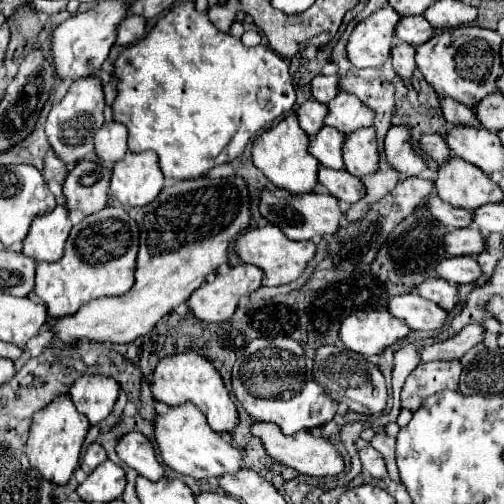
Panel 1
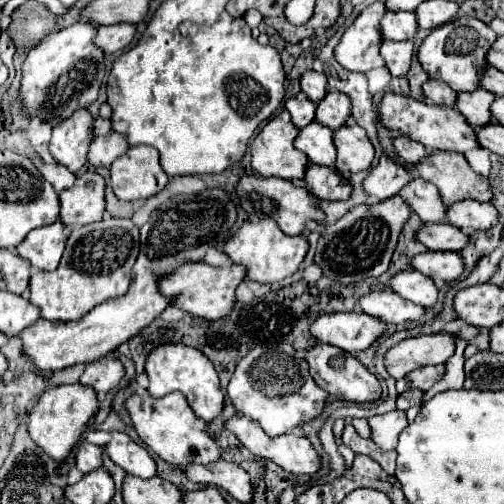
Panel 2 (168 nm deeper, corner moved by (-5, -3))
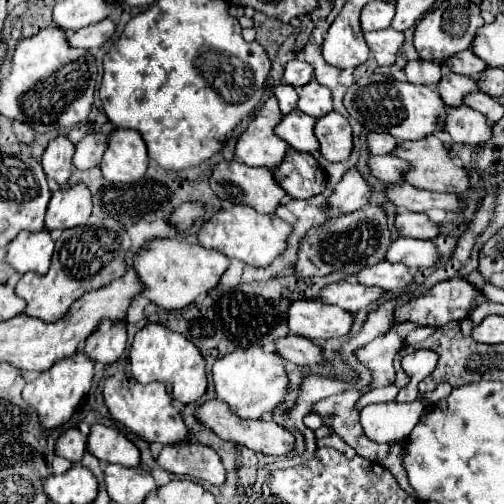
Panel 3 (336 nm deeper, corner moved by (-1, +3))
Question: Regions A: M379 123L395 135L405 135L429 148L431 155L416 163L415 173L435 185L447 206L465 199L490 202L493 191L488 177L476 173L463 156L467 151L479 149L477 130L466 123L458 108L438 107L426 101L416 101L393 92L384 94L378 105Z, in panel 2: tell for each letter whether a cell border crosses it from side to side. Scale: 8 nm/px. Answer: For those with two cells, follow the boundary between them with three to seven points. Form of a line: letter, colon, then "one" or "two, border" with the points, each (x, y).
A: two, border (431, 152), (438, 149), (459, 152), (462, 155)

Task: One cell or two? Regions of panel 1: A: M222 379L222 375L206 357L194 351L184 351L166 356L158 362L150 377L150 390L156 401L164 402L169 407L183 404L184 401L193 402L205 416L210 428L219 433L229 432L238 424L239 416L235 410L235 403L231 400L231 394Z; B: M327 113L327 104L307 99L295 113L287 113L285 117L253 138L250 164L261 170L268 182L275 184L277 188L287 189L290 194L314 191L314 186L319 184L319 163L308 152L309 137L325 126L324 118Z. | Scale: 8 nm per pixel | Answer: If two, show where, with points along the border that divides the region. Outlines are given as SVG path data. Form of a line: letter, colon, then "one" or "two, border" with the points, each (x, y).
A: one
B: two, border (295, 113), (294, 115), (299, 127), (308, 137)

